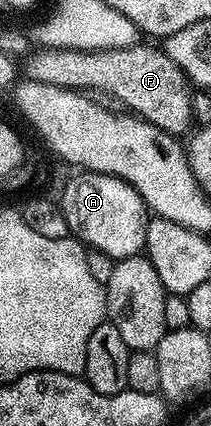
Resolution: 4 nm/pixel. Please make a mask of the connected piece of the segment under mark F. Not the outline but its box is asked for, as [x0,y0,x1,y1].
[24,41,195,137]

